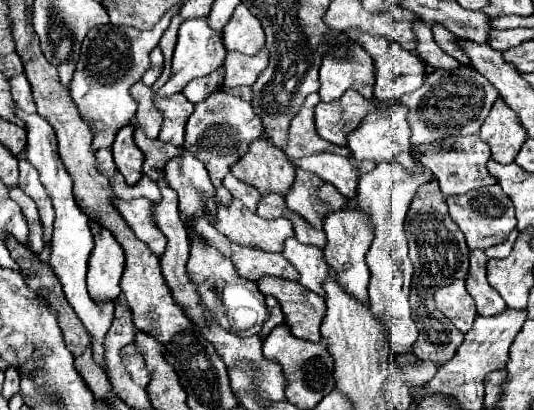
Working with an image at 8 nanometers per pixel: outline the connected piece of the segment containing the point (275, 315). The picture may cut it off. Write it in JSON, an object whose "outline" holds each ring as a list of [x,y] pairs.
{"outline":[[[267,297],[265,299],[267,301],[267,307],[269,307],[269,319],[263,323],[263,329],[261,329],[261,333],[259,333],[259,337],[261,339],[265,339],[269,333],[271,333],[271,329],[275,329],[277,325],[281,325],[285,319],[283,319],[283,315],[281,315],[281,307],[279,307],[279,303],[277,303],[277,299],[273,299],[273,297]]]}

